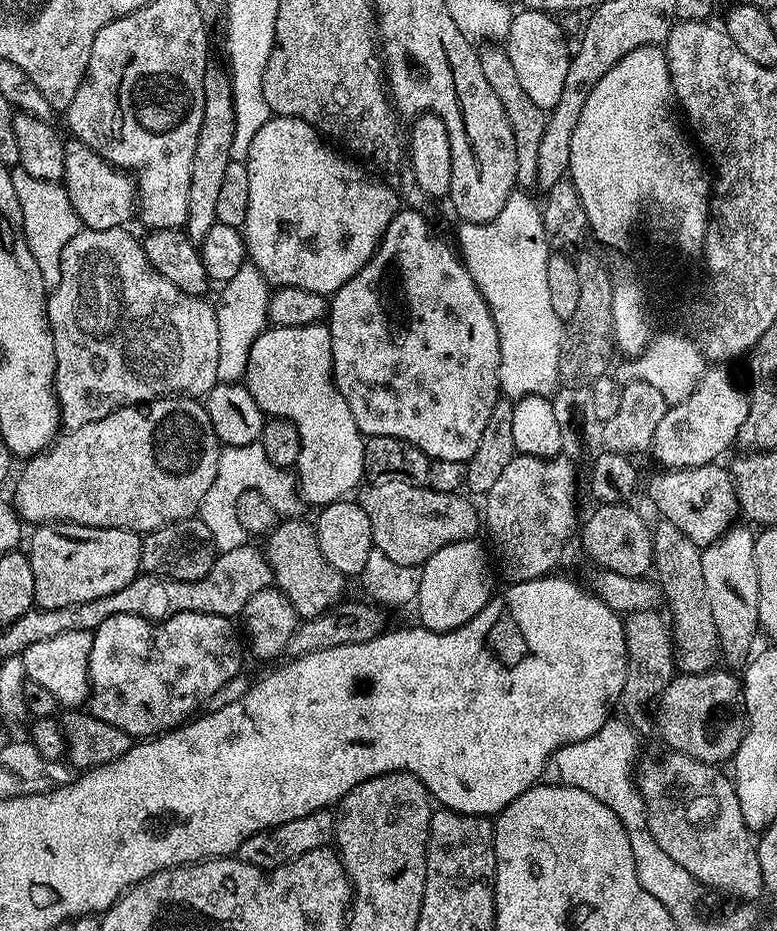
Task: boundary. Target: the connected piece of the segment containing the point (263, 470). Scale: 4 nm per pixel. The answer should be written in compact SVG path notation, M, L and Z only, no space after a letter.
M259 442L246 446L227 446L218 458L218 474L214 474L214 483L206 490L206 498L202 498L198 518L209 526L217 549L229 552L246 543L246 533L239 525L237 515L238 498L248 490L256 490L276 511L277 517L296 518L305 511L306 505L300 499L300 489L295 475L287 468L280 468L270 458L266 458L266 450Z

